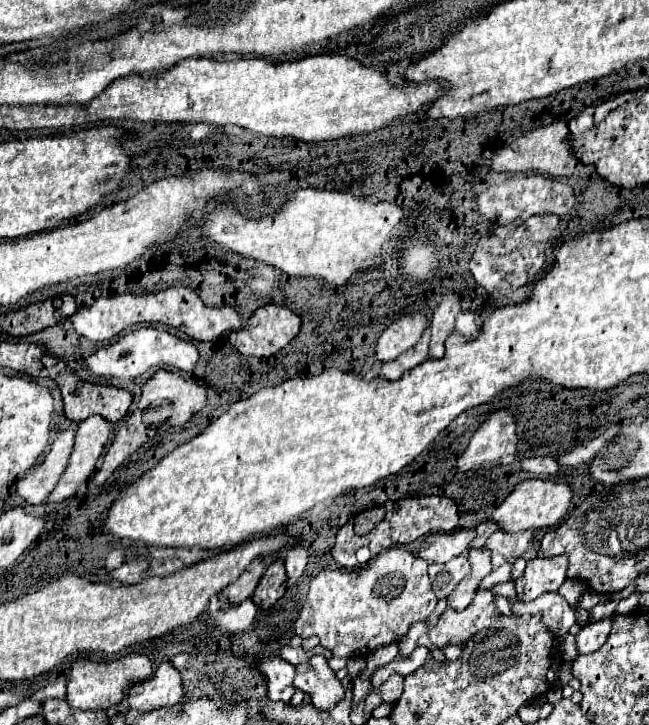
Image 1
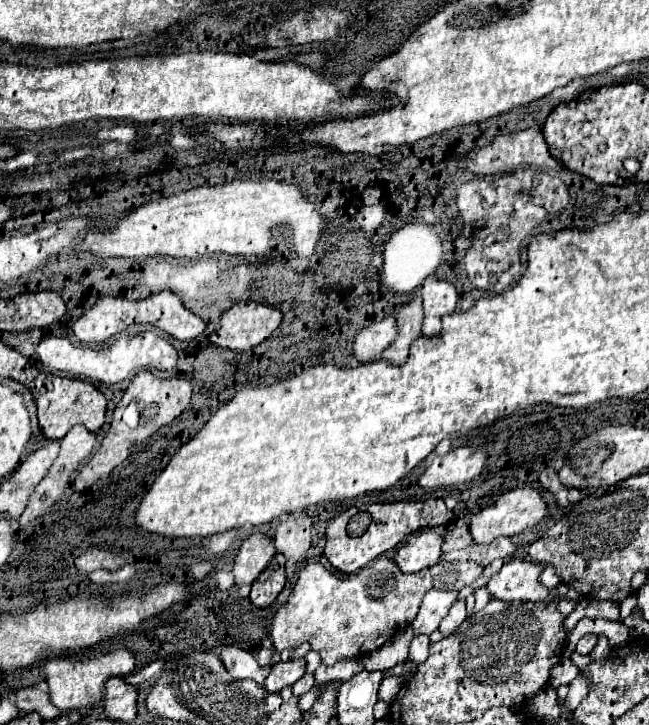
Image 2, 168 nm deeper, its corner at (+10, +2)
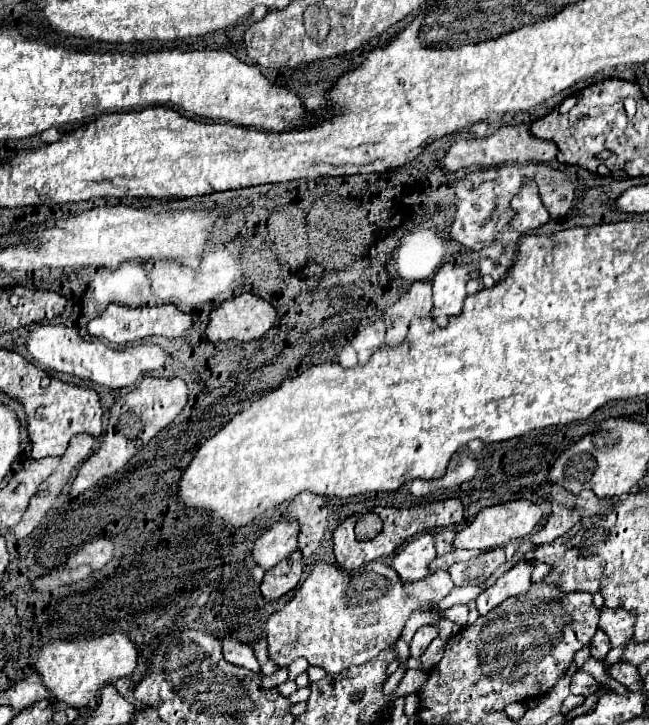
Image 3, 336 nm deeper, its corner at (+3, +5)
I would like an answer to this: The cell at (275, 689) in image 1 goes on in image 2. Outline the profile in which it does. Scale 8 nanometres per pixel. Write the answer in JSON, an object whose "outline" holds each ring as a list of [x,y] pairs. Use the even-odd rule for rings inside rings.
{"outline":[[[226,647],[222,651],[222,663],[234,679],[252,679],[258,685],[264,685],[266,675],[270,673],[270,665],[260,667],[252,653],[238,647]]]}

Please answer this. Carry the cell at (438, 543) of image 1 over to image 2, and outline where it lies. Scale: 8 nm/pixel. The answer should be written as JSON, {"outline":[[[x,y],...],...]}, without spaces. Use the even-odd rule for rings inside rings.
{"outline":[[[434,531],[416,533],[410,541],[406,541],[396,551],[394,561],[400,565],[400,569],[404,573],[416,573],[416,571],[426,569],[440,561],[442,543],[444,543],[444,537],[440,537]]]}

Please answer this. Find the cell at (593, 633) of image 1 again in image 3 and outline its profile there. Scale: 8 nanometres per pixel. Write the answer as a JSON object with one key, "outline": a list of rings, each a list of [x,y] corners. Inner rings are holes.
{"outline":[[[597,630],[597,634],[593,636],[589,648],[591,648],[591,656],[593,656],[593,658],[605,660],[607,652],[611,650],[611,642],[609,642],[609,638],[607,638],[607,634],[605,634],[603,630]]]}

